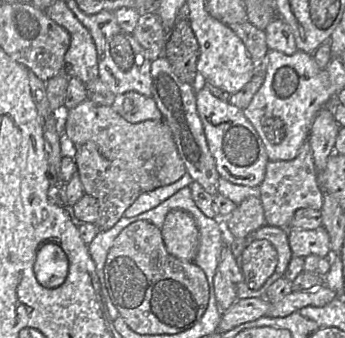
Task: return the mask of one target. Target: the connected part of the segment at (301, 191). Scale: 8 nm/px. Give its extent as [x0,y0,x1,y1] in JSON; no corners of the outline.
[258,141,324,228]

